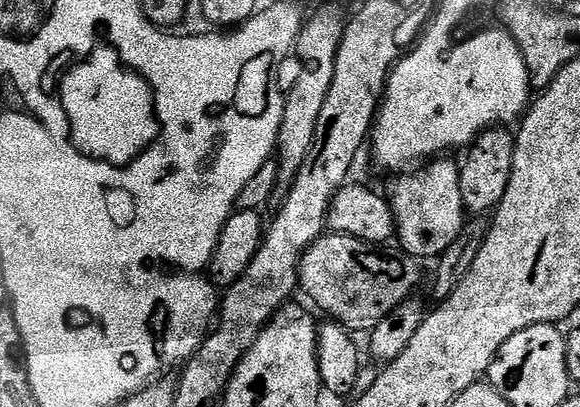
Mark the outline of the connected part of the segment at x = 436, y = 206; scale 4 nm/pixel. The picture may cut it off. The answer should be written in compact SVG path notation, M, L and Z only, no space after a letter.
M439 156L427 161L421 168L395 177L398 179L390 186L388 201L394 213L396 238L402 241L401 249L413 258L437 260L467 222L468 211L460 196L460 166L450 158Z

